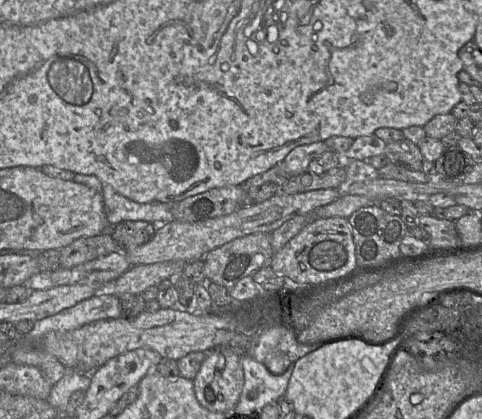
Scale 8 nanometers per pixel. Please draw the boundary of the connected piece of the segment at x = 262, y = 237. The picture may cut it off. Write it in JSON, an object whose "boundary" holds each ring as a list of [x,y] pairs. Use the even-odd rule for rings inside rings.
{"boundary":[[[255,233],[234,239],[204,256],[206,281],[231,290],[240,279],[269,266],[273,256],[270,234]]]}

